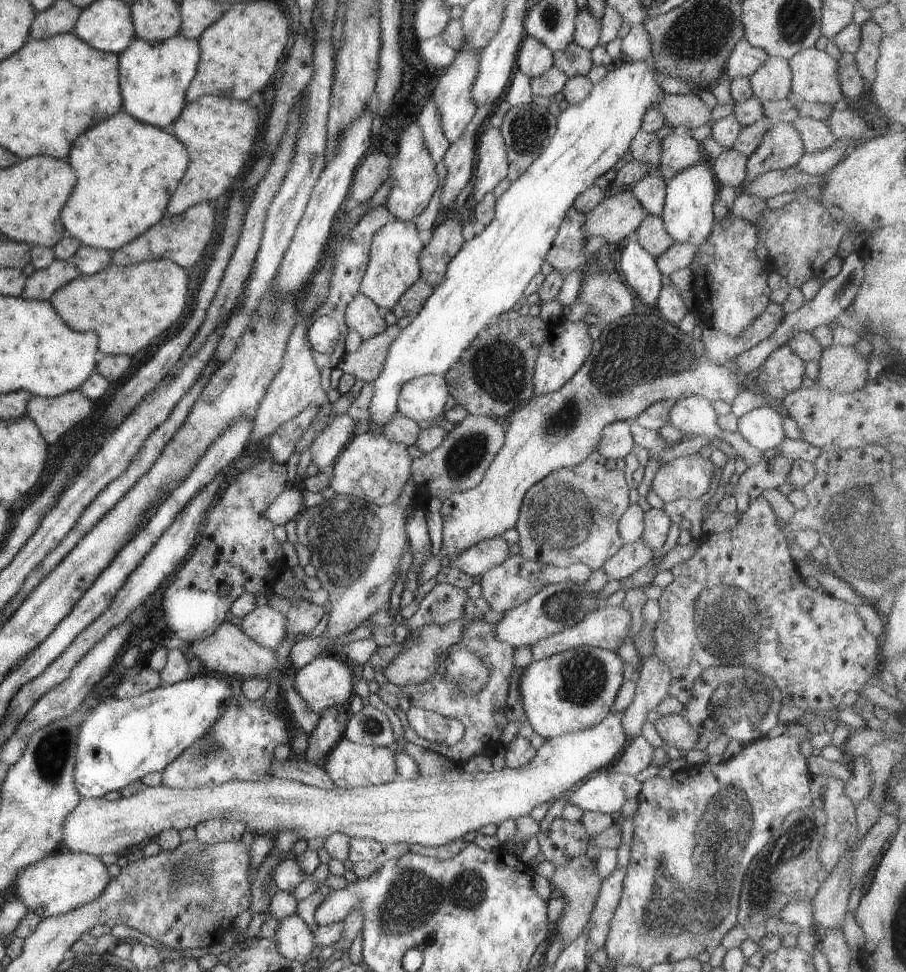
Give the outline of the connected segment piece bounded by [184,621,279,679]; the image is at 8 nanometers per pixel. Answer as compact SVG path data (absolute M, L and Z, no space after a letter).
M224 621L207 639L189 643L188 650L184 652L188 658L200 660L202 666L210 672L227 674L228 677L251 679L263 678L267 672L278 666L278 659L274 649L269 649L250 640L247 634L238 626Z

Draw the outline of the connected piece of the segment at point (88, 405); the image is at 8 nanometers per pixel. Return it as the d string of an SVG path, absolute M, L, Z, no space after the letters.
M81 389L57 397L35 396L29 403L28 416L38 420L38 428L46 432L46 440L56 444L70 428L92 416L94 404Z

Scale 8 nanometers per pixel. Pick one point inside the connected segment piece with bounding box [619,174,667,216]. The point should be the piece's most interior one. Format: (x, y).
(651, 190)

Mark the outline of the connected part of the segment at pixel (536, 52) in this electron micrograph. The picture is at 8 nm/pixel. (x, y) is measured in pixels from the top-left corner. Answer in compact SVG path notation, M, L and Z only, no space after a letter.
M526 34L516 60L516 70L533 79L543 75L553 65L553 52L543 42Z

